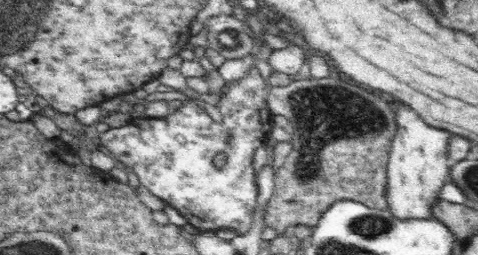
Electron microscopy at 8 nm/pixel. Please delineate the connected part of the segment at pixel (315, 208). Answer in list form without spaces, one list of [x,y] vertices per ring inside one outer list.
[[[375,96],[375,106],[381,110],[383,116],[391,118],[391,128],[373,130],[363,136],[343,136],[327,146],[323,146],[317,154],[317,168],[311,176],[299,176],[297,166],[297,150],[292,150],[291,156],[286,158],[282,167],[275,173],[275,189],[267,206],[265,206],[264,226],[273,228],[278,235],[285,232],[287,226],[303,224],[313,227],[335,202],[352,199],[354,202],[364,203],[369,208],[379,210],[388,209],[385,197],[387,182],[388,153],[395,136],[395,122],[393,110],[387,106],[385,100]]]

